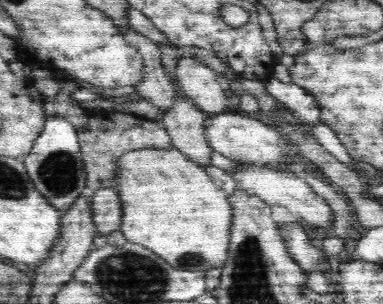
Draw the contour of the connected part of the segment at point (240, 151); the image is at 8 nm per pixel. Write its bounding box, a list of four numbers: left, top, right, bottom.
[204,112,289,164]

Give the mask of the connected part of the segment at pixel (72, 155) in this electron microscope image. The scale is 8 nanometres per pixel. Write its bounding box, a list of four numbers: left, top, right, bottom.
[20,115,88,214]

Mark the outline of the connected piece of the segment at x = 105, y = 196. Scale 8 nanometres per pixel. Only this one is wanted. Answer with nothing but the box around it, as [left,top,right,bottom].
[89,188,124,235]

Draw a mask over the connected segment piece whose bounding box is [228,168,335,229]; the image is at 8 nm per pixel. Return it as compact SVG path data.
M244 168L243 171L228 172L237 184L237 190L248 192L268 205L278 205L287 208L298 217L298 222L303 221L316 228L330 227L335 220L334 210L327 204L325 198L314 193L314 189L301 178L293 174L273 172L273 170L259 170L259 168Z

